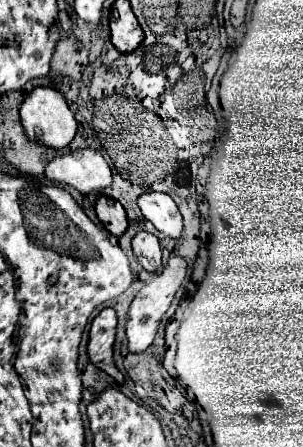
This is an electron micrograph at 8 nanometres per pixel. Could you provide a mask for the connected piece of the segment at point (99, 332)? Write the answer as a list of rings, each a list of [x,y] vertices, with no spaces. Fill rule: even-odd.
[[[103,309],[91,323],[89,331],[89,361],[111,375],[117,383],[123,383],[123,375],[113,363],[113,343],[115,343],[115,327],[117,327],[117,315],[113,309]]]

